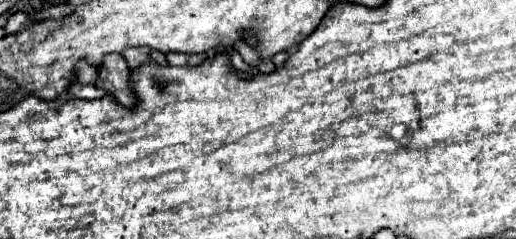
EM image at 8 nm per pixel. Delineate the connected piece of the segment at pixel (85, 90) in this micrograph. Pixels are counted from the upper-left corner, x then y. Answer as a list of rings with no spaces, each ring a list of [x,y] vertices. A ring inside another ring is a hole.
[[[75,81],[75,85],[73,85],[73,83],[69,85],[67,95],[73,97],[73,99],[89,99],[89,101],[93,101],[93,99],[99,99],[99,97],[103,97],[103,95],[107,95],[107,93],[105,93],[103,89],[93,87],[93,85],[83,85],[83,83],[77,83],[77,81]]]

